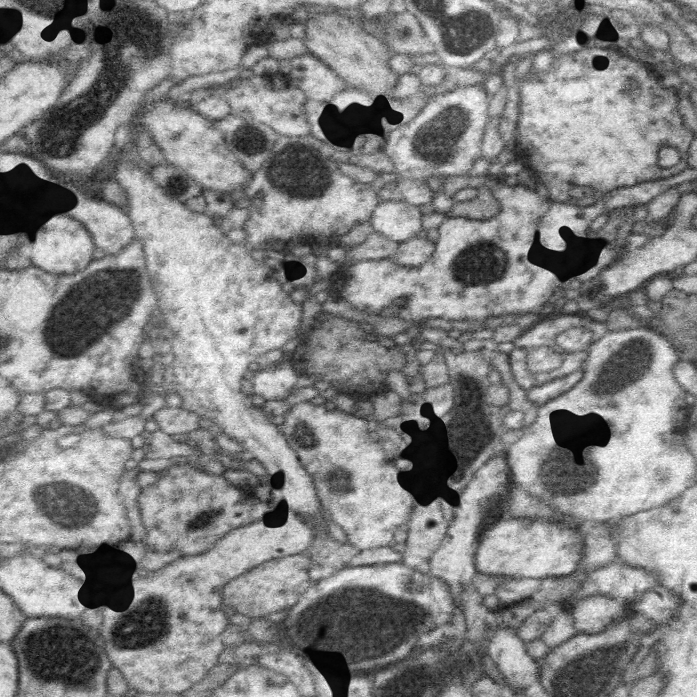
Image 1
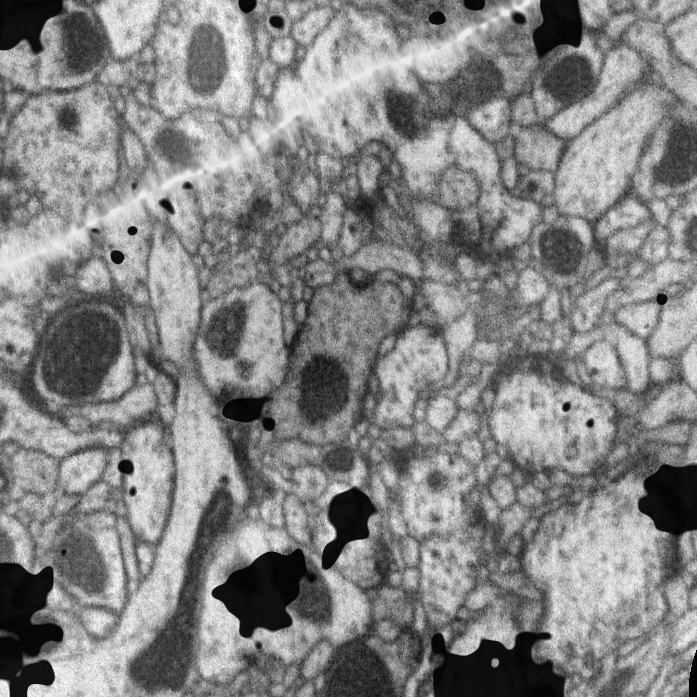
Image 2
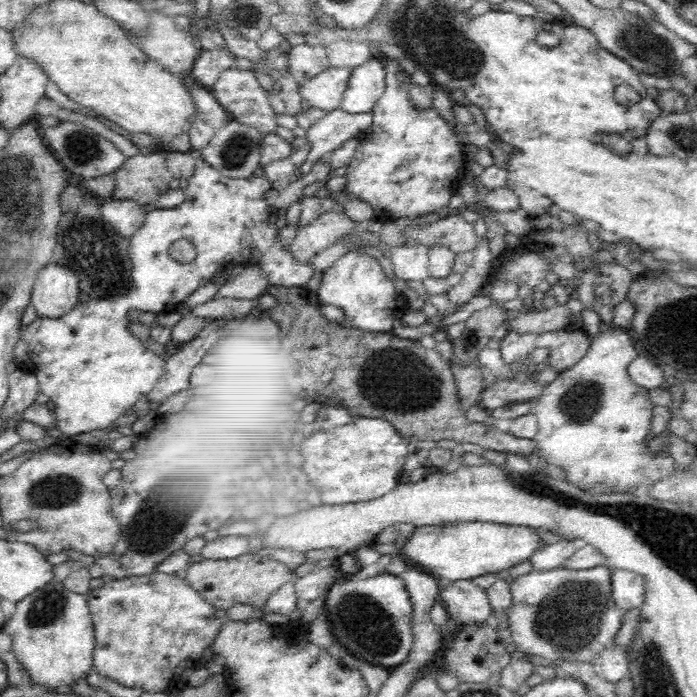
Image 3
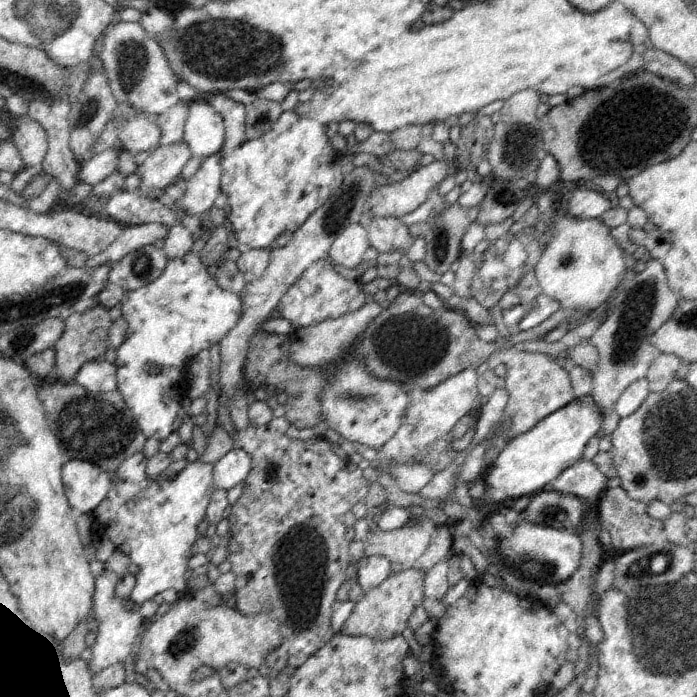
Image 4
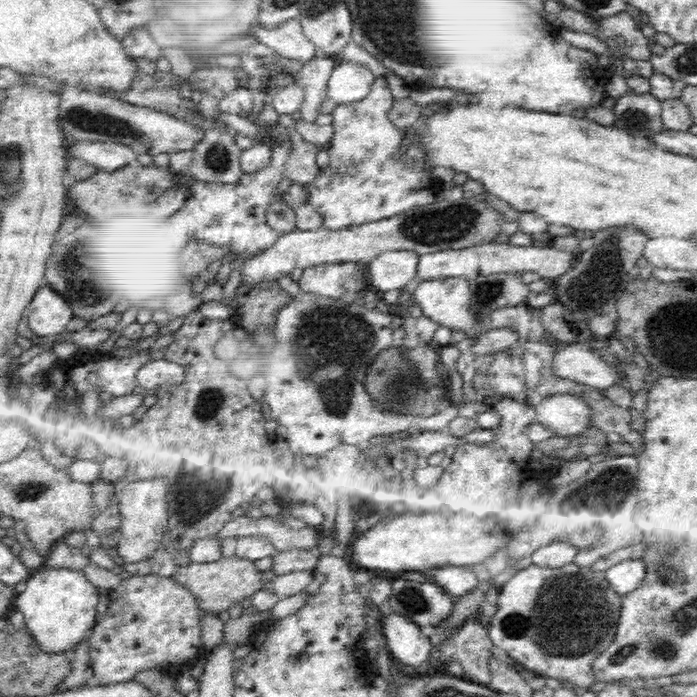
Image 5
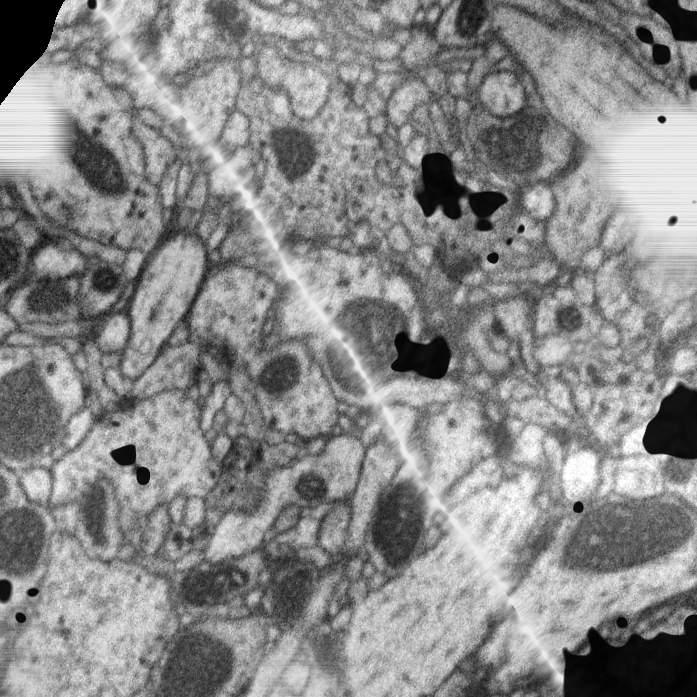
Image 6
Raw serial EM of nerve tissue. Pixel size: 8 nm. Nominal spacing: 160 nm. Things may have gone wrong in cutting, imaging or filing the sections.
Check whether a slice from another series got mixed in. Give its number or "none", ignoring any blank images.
none

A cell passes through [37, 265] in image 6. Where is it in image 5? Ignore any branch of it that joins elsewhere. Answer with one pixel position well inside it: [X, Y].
[409, 646]

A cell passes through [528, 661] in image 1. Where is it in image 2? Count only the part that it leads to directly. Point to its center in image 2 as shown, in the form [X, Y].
[75, 474]

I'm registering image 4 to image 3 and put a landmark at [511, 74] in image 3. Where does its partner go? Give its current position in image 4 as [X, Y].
[319, 31]

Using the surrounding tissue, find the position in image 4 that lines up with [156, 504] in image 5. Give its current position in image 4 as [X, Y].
[277, 591]

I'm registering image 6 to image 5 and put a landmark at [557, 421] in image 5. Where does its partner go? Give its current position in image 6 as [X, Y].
[187, 512]

